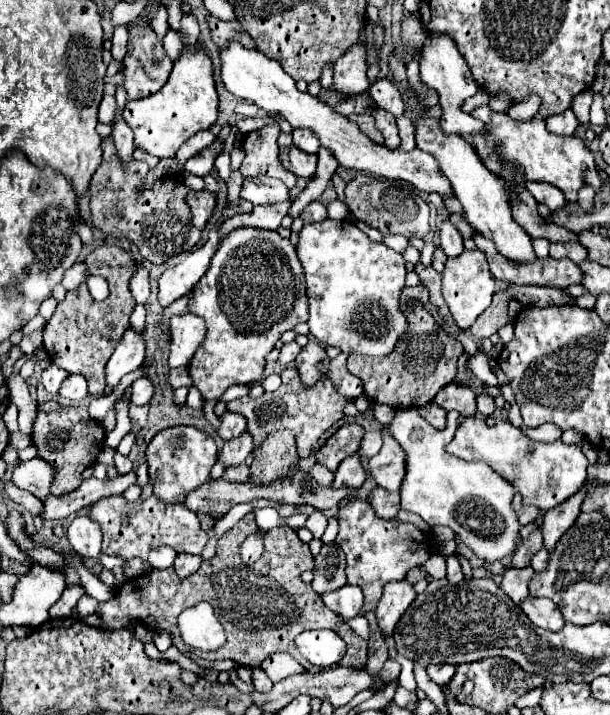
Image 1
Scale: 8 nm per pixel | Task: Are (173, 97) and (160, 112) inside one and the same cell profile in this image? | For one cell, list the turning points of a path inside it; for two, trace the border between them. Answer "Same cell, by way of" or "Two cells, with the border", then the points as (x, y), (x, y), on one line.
Same cell, by way of (169, 107)

